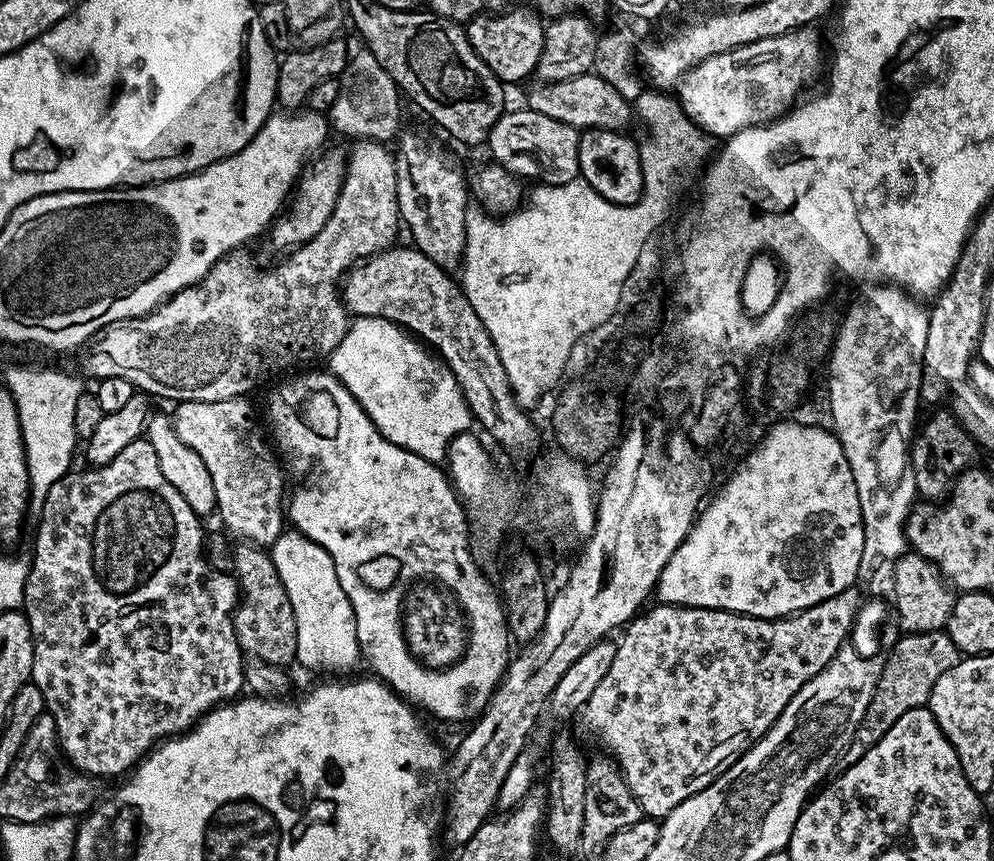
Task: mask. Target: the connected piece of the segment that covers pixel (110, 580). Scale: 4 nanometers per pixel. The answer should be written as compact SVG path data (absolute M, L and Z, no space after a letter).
M139 438L130 442L120 454L115 455L113 460L106 465L100 467L88 466L85 469L85 472L69 471L68 475L50 487L44 505L38 513L40 525L36 528L36 553L31 553L30 556L30 567L26 578L26 590L24 591L24 603L22 605L22 610L30 622L30 630L34 638L34 670L32 671L31 683L36 684L38 690L42 690L47 715L49 717L52 715L52 724L56 727L56 736L60 739L60 748L64 751L65 758L68 759L65 761L77 772L83 772L85 776L101 778L100 776L122 775L121 777L123 777L125 774L131 773L132 769L161 742L169 738L179 737L187 732L193 724L198 723L204 715L211 712L213 708L241 695L244 688L244 662L246 657L240 650L240 643L236 637L234 622L232 621L232 616L236 613L236 606L240 598L240 589L236 583L235 575L227 572L216 572L209 566L204 555L206 532L205 529L200 529L201 517L196 516L194 510L190 510L190 506L186 506L186 498L182 498L182 494L178 494L178 490L174 490L174 486L170 486L170 482L166 482L166 474L162 474L158 454L154 454L154 446L150 446L150 442L146 438Z

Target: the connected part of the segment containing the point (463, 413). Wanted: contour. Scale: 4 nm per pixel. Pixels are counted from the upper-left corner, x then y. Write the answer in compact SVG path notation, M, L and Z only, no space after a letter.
M362 316L353 319L348 325L348 332L342 338L342 342L338 342L338 346L332 351L332 355L327 357L327 367L332 375L337 376L346 386L346 390L350 390L350 394L362 406L362 410L366 410L366 414L374 422L376 429L390 442L394 442L399 448L405 448L407 452L418 454L423 460L429 460L431 464L439 465L441 461L448 455L448 446L452 440L461 434L469 431L468 427L473 427L474 417L472 411L469 410L467 402L464 400L462 390L458 386L458 382L454 378L454 374L448 368L443 360L437 358L417 337L409 334L400 325L390 322L389 320L373 320L371 316Z

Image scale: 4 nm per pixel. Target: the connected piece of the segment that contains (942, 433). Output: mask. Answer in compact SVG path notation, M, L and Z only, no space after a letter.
M936 410L928 421L919 425L918 431L913 435L910 445L910 459L912 473L916 483L917 493L925 501L940 502L949 495L953 484L963 474L973 467L972 460L978 453L978 445L964 426L956 419L951 411Z

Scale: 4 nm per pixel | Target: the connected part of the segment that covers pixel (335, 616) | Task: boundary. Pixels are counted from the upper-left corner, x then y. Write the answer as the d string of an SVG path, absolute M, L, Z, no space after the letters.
M285 530L270 546L270 555L278 570L278 578L282 578L282 586L286 586L286 594L290 598L290 606L294 606L294 618L298 622L296 664L299 667L313 668L316 672L328 672L324 674L351 673L348 671L355 666L356 660L361 659L360 643L356 637L356 619L350 606L350 598L346 590L342 590L342 582L338 582L338 574L330 554L302 533Z

